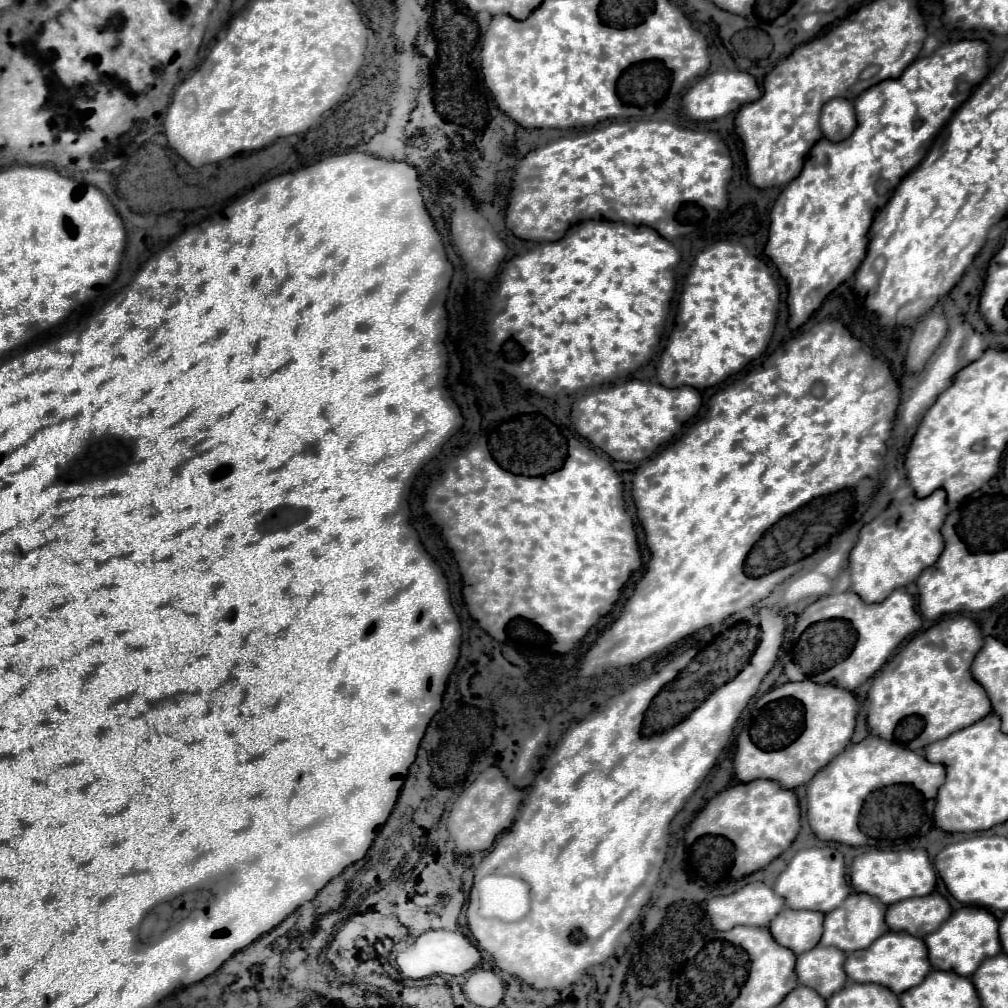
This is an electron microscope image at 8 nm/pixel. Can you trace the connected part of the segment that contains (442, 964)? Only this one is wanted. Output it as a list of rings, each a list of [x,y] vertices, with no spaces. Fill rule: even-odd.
[[[426,931],[396,955],[396,967],[404,979],[426,979],[434,975],[464,975],[480,959],[480,951],[460,931]]]

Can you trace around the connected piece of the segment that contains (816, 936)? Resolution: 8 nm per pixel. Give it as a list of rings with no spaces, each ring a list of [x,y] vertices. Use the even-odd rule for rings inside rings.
[[[782,909],[768,925],[774,941],[794,955],[810,951],[818,945],[822,937],[822,921],[824,915],[816,911],[792,911]]]

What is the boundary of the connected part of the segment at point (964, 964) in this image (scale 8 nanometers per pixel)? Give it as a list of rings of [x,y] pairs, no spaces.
[[[962,907],[956,911],[942,927],[930,935],[924,937],[924,943],[928,947],[930,963],[934,969],[942,971],[954,971],[958,975],[972,975],[978,965],[1000,953],[1000,939],[998,939],[998,921],[996,917],[984,909],[984,907]]]

